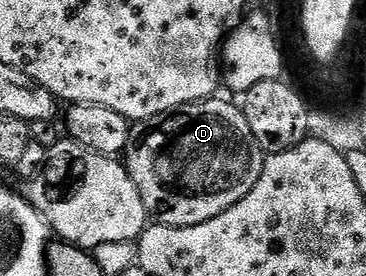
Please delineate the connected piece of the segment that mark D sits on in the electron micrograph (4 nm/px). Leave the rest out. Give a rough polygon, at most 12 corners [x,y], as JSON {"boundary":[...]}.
{"boundary":[[211,98],[131,127],[151,221],[196,226],[260,182],[267,153]]}

